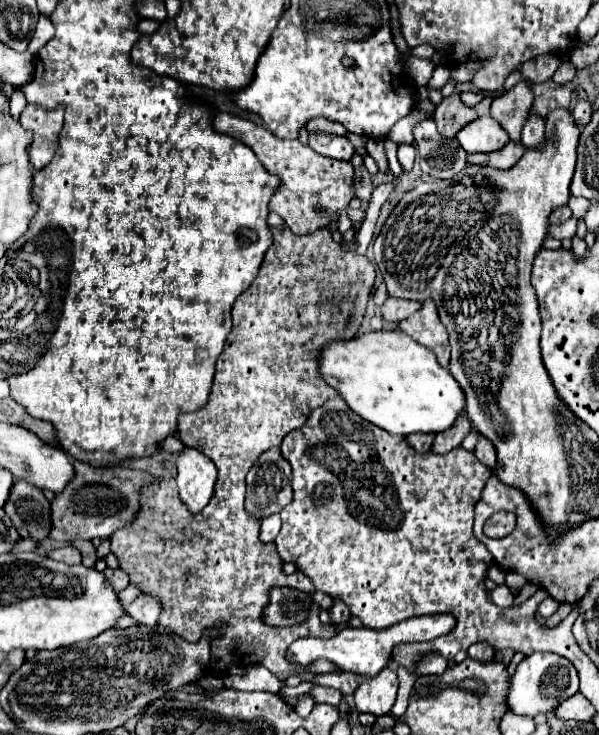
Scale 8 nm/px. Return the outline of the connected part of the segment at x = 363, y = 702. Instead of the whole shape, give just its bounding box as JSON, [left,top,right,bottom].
[354,668,398,716]

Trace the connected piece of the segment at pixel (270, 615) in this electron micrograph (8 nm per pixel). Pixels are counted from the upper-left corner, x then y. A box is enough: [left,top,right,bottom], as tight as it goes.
[264,588,332,626]

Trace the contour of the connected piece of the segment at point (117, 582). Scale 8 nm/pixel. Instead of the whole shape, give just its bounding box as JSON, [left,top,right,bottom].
[104,568,130,592]

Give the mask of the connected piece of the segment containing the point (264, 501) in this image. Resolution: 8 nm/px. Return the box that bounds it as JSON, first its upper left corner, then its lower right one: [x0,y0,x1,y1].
[244,448,292,520]

